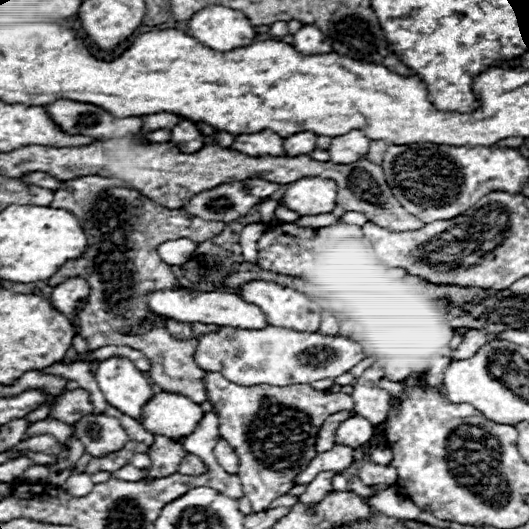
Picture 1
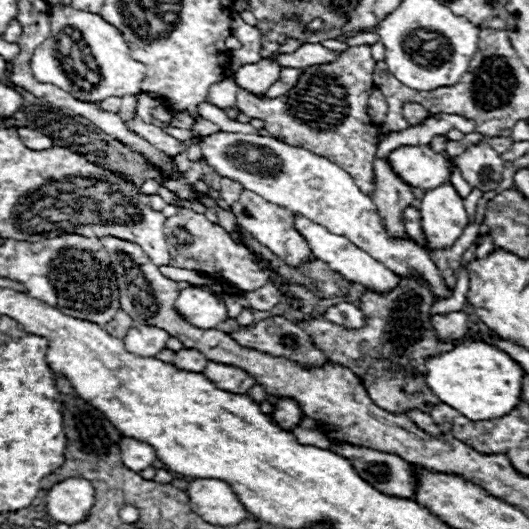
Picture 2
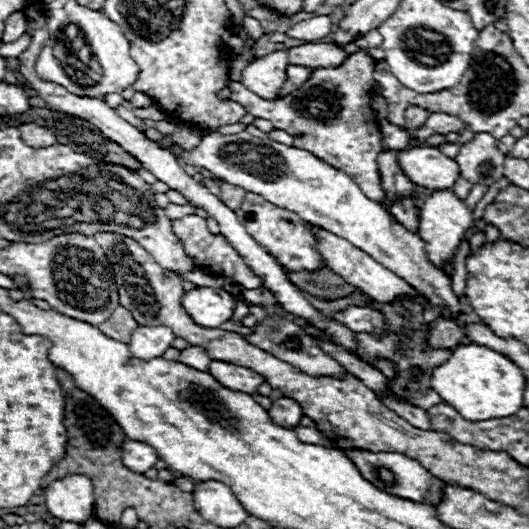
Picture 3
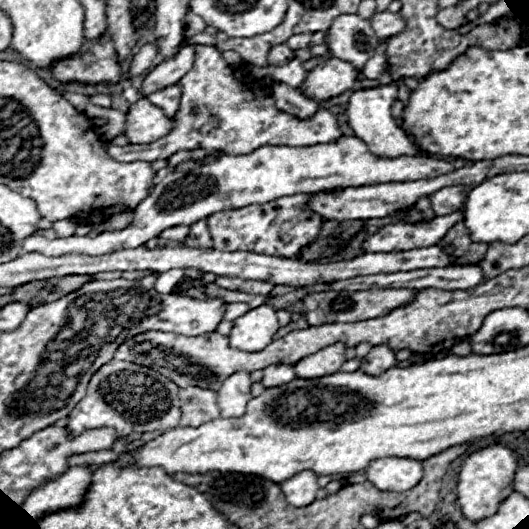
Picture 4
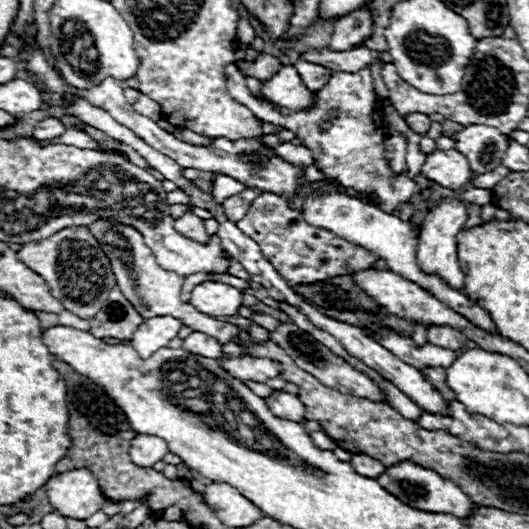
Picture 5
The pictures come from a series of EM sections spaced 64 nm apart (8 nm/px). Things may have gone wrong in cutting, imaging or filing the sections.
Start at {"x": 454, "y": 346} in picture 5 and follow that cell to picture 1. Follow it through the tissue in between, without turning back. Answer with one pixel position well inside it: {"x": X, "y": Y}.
{"x": 65, "y": 297}

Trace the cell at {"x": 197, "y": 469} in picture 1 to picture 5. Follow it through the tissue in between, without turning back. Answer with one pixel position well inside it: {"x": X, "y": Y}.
{"x": 417, "y": 121}

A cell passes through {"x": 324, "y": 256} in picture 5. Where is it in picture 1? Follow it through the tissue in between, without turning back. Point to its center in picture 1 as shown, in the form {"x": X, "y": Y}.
{"x": 281, "y": 306}

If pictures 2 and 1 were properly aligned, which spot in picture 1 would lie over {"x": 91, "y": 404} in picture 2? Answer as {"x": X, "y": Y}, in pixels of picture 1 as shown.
{"x": 369, "y": 68}

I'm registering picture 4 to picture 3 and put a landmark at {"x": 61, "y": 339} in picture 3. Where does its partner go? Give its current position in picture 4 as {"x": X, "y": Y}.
{"x": 163, "y": 456}

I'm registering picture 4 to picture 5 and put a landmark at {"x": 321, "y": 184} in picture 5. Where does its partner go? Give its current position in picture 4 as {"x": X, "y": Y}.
{"x": 252, "y": 161}

